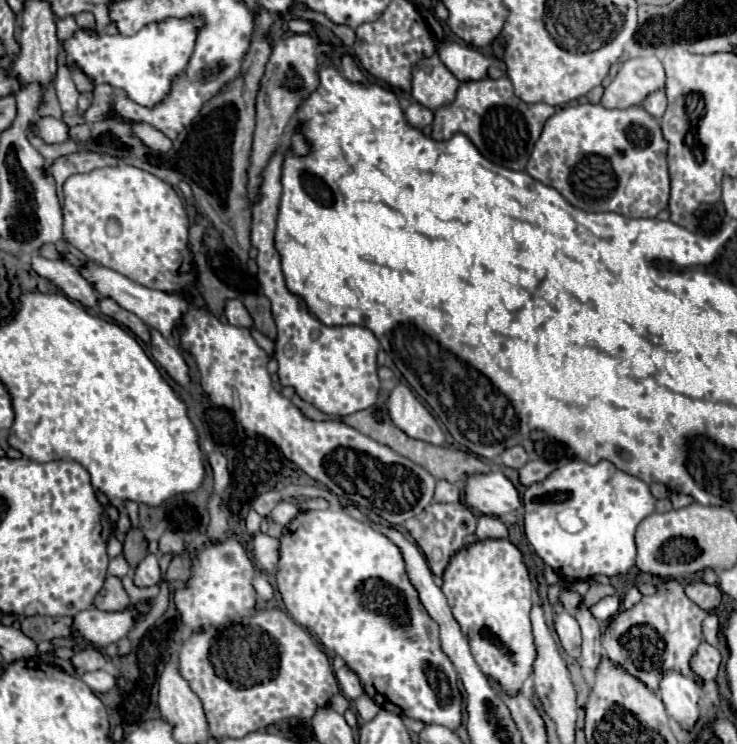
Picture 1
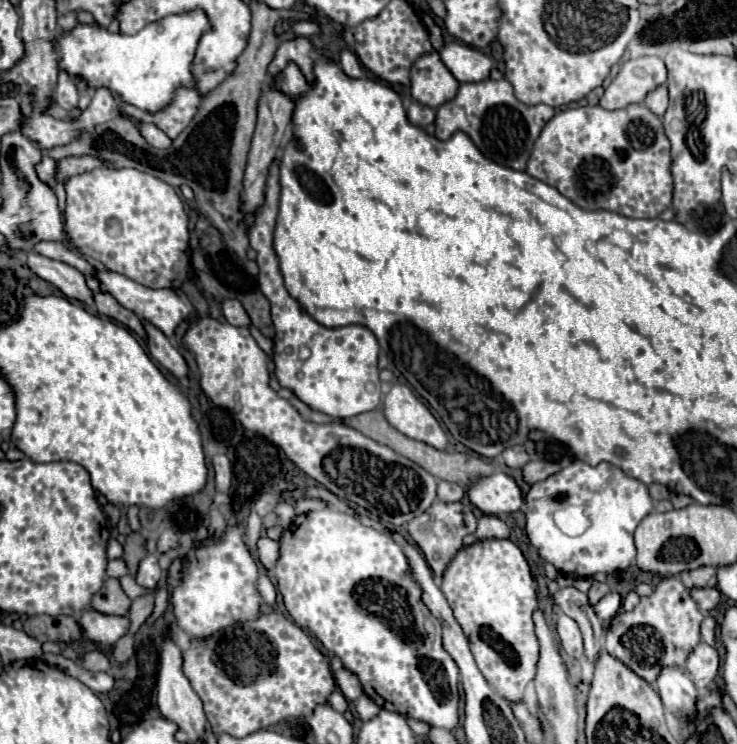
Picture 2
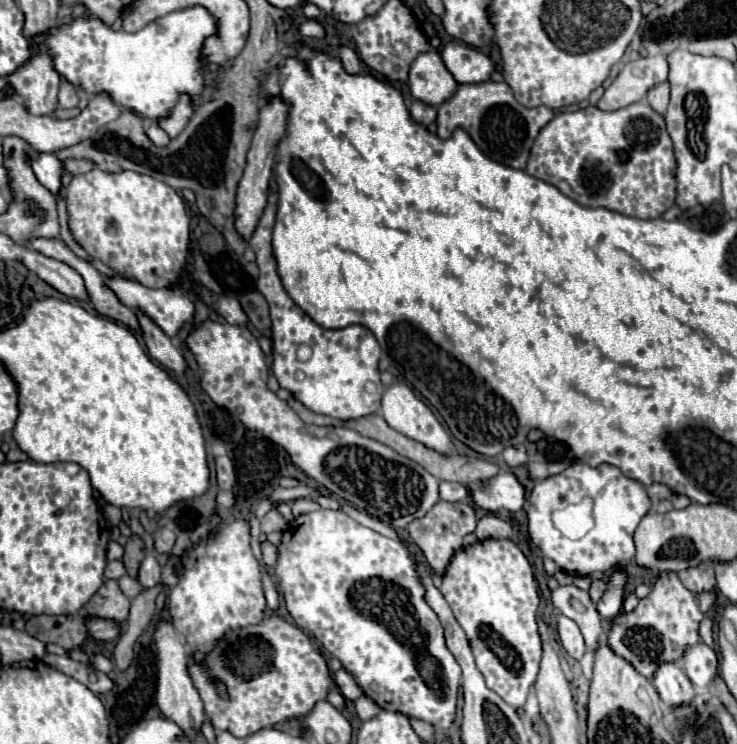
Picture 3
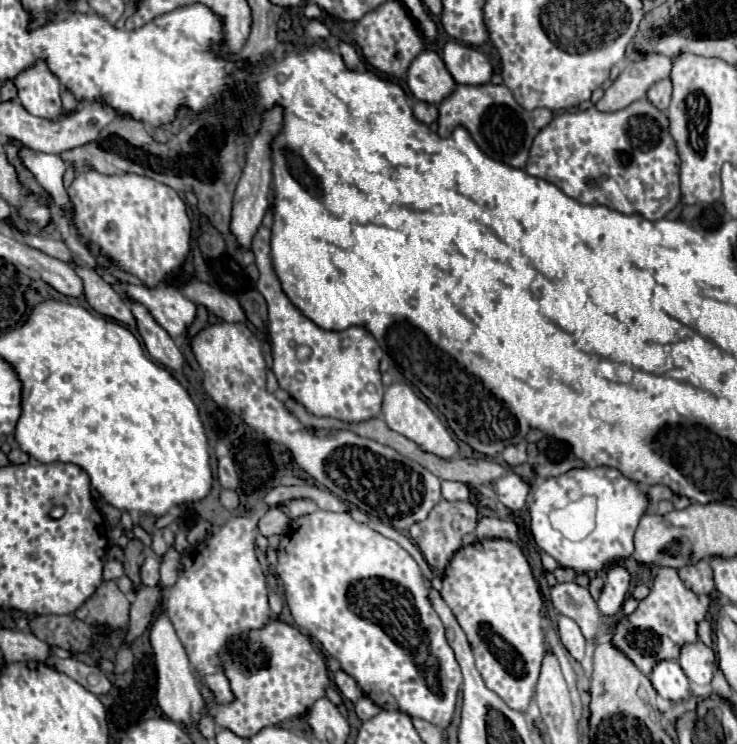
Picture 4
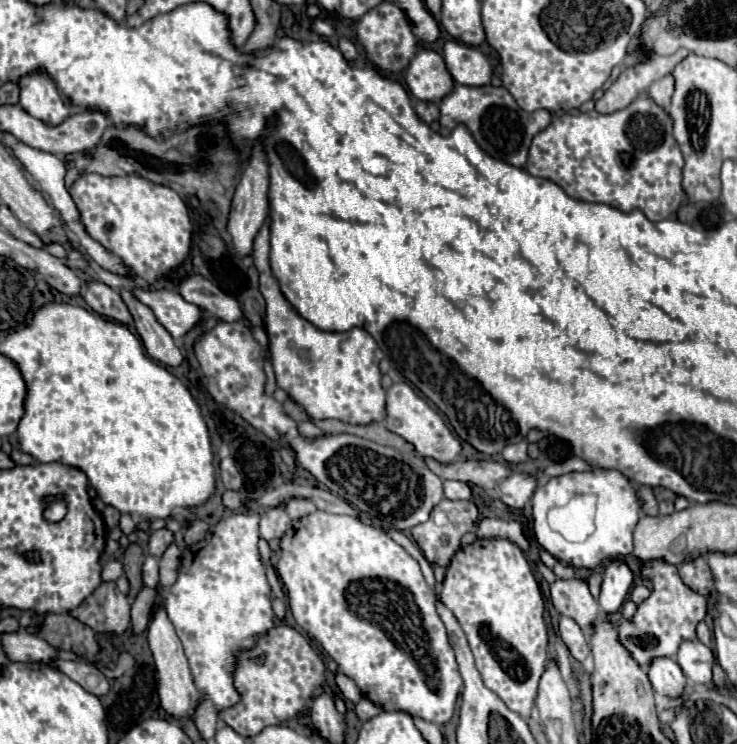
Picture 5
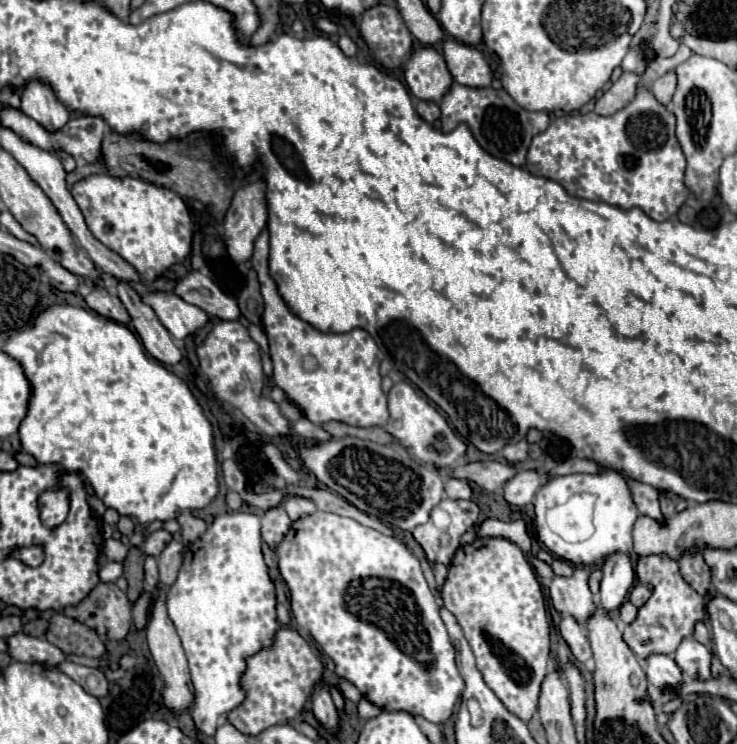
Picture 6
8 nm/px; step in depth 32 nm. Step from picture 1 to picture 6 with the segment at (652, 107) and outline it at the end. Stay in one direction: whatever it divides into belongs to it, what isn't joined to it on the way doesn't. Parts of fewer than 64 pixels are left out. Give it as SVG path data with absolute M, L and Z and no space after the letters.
M674 70L666 72L664 76L660 76L658 80L652 82L652 92L654 92L654 96L656 96L662 104L666 104L666 106L670 104L672 96L674 96L674 90L676 90L676 72L674 72Z

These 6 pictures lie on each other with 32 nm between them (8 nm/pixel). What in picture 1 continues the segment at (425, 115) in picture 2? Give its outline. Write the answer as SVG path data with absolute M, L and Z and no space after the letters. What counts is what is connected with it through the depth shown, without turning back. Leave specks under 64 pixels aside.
M412 102L412 104L404 110L404 114L406 114L406 120L408 120L414 128L430 126L432 120L434 120L434 112L432 112L430 108L418 104L418 102Z

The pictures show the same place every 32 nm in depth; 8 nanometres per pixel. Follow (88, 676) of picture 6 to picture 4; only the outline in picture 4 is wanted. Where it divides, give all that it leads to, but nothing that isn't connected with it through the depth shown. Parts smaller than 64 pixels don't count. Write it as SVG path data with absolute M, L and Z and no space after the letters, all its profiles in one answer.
M50 656L46 660L52 668L64 672L66 676L70 676L72 680L76 680L78 684L82 684L84 688L88 688L92 694L106 694L110 690L110 680L104 676L104 672L96 666L88 666L84 662L78 662L74 658L56 658Z

